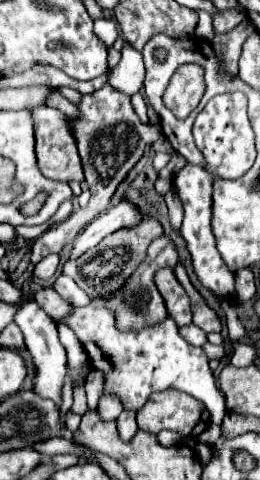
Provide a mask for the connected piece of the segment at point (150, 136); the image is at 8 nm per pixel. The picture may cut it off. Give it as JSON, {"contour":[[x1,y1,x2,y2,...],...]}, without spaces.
{"contour":[[104,85,90,95,84,95,78,109,82,113,82,119,74,121,72,125,74,125,74,137,82,157,82,165,84,165,84,177,92,191,92,197,88,201,88,207,74,211,66,221,52,225,40,239,36,239,30,253,32,265,42,261,50,253,60,253,65,245,73,243,78,231,82,229,80,223,88,225,96,215,100,215,106,209,118,183,142,157,144,147,152,145,160,137,160,131,154,125,144,125,140,121,134,107,130,105,130,97,124,95,122,91,116,91,110,85]]}

